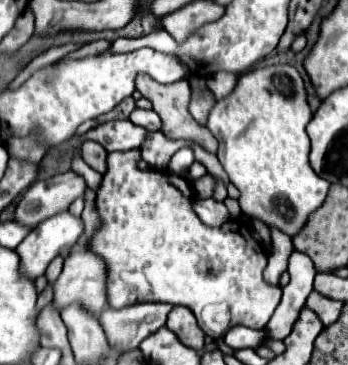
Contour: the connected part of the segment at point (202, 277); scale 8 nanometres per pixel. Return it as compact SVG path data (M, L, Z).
M139 150L109 154L107 172L103 174L97 190L95 206L101 226L93 232L87 246L93 254L105 260L109 306L117 310L137 302L169 302L173 306L187 306L195 314L201 330L211 338L223 336L237 324L265 330L281 300L281 288L263 282L267 256L259 242L251 236L249 228L239 224L239 220L229 220L219 228L205 226L197 214L193 214L193 200L187 196L193 192L189 182L169 172L139 170L135 164L139 158Z

